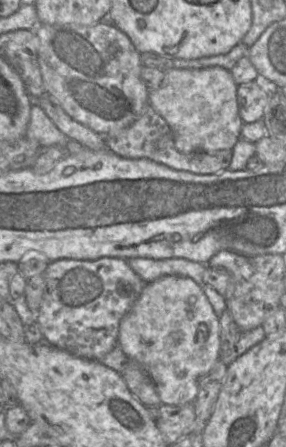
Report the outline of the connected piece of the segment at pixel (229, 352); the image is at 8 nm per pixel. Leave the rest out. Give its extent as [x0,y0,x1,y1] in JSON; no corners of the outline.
[219,308,266,366]

